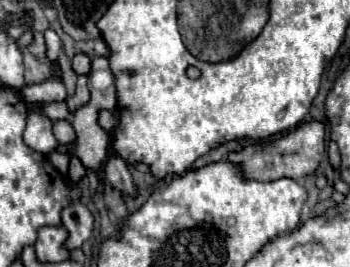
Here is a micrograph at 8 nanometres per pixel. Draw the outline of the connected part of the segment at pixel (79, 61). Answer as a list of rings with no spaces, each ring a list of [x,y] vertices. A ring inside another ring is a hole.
[[[77,54],[73,58],[73,70],[77,74],[89,74],[89,70],[91,70],[91,58],[85,56],[85,54]]]

